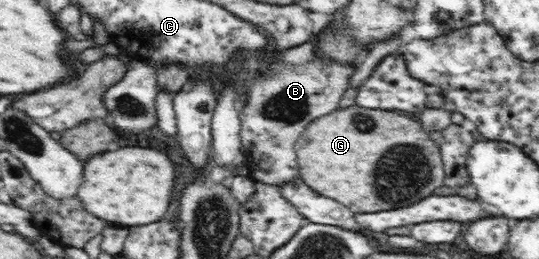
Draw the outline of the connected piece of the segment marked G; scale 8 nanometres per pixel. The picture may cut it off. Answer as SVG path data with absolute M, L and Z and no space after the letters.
M355 104L347 109L336 109L323 119L315 119L315 123L311 123L311 127L299 137L294 150L304 184L319 195L327 195L346 205L355 214L407 207L431 195L434 189L444 185L443 179L446 178L438 144L431 140L419 121L394 111L363 111L363 107Z

